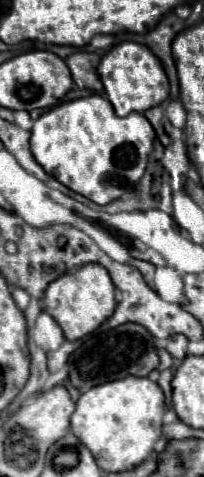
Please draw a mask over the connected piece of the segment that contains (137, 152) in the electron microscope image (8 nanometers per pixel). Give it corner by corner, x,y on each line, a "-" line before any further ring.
90,95
60,103
42,113
34,121
34,127
30,129
30,151
36,163
40,163
42,169
54,179
58,179
62,185
84,195
96,205
108,205
136,189
140,177
144,175
152,143
154,143
154,129
142,113
130,113
126,117
118,117
114,115
110,101
102,95

